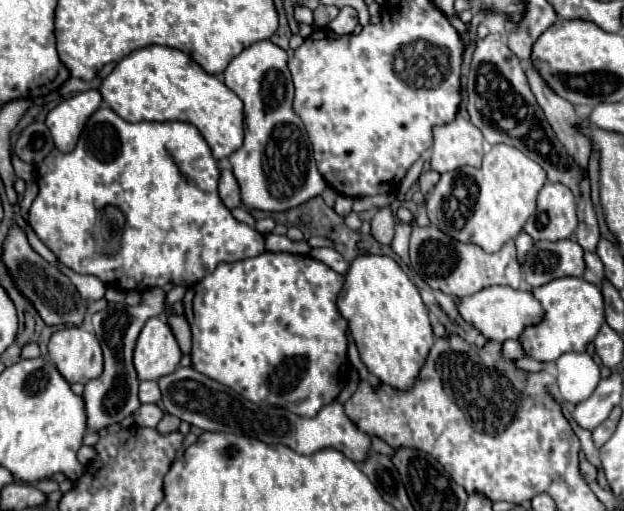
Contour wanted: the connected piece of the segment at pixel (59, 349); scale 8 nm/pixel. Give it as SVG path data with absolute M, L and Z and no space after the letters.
M65 327L51 335L49 359L67 383L87 383L103 371L99 341L83 327Z

